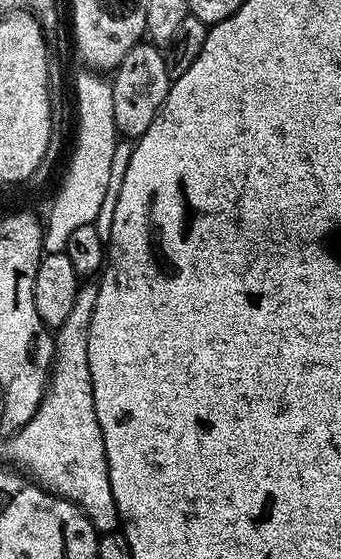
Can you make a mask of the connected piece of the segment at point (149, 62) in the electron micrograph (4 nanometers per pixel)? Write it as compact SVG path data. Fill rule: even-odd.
M148 40L135 43L131 52L123 56L121 65L112 75L111 85L115 100L115 124L118 135L122 139L130 138L130 140L143 137L147 128L151 128L155 116L161 111L165 97L169 95L171 75L162 47L155 46Z

